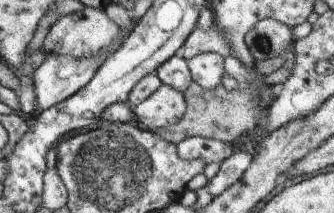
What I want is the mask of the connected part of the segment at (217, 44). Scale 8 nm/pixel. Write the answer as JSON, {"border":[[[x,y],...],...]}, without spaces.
{"border":[[[213,25],[209,30],[196,28],[182,47],[180,56],[188,60],[199,53],[217,53],[224,59],[231,54],[229,41],[216,25]]]}

